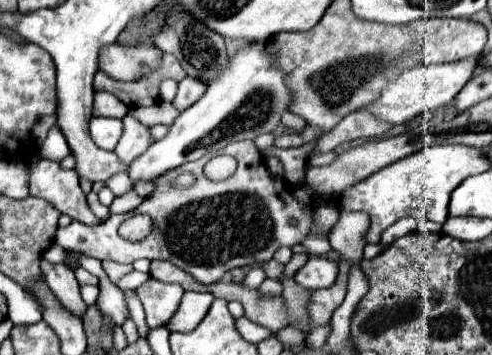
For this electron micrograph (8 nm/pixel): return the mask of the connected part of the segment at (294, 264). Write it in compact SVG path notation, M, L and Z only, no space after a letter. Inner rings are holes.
M293 254L293 258L285 266L285 274L283 276L293 276L307 262L307 258L309 258L307 254Z

